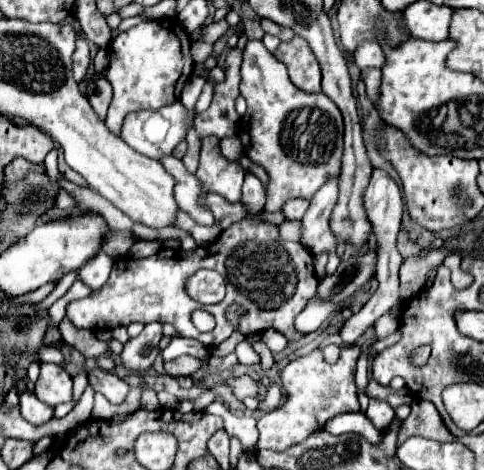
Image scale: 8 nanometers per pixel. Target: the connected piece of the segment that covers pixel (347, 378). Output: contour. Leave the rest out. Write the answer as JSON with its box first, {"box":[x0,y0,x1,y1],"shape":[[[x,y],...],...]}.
{"box":[258,347,360,453],"shape":[[[350,347],[340,353],[340,359],[334,365],[324,363],[320,349],[290,361],[280,371],[280,379],[282,379],[284,389],[288,391],[288,399],[280,409],[264,413],[258,419],[258,431],[260,431],[258,451],[262,449],[270,449],[278,453],[286,451],[292,445],[306,441],[310,435],[324,431],[326,423],[334,419],[336,415],[358,413],[360,403],[356,399],[356,383],[354,383],[356,359],[358,359],[356,347]]]}

